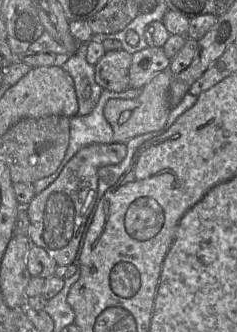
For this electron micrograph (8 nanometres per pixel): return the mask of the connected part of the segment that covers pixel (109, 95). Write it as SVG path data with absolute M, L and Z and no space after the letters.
M128 89L122 92L103 90L98 103L90 114L71 117L70 139L66 154L55 173L37 180L33 184L35 193L40 193L55 181L64 166L80 149L94 143L115 143L113 129L103 114L106 102L109 99L134 99L140 94L141 89Z

